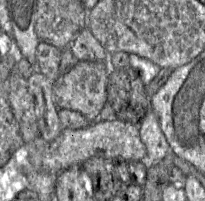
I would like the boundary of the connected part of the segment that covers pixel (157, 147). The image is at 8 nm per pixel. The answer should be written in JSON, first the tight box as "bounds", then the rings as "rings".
{"bounds":[139,108,171,164],"rings":[[[151,108],[139,123],[139,134],[146,147],[146,161],[149,164],[162,160],[170,153],[171,148],[161,129],[159,118]]]}

